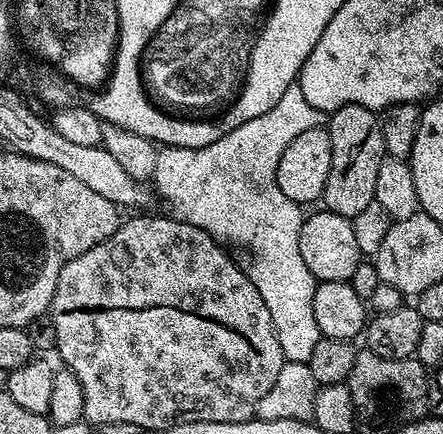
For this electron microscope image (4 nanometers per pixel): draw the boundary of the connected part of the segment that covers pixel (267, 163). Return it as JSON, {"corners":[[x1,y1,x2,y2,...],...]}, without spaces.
{"corners":[[294,84,286,88,286,92,282,92,282,100,278,100,278,104,270,108,270,112,262,112,262,116,254,116,254,120,238,124,238,128,214,140,214,144,206,144,202,148,166,146,157,149,151,176,159,201,161,198,172,209,169,210,171,217,202,228,221,244,227,243,229,247,241,246,252,253,248,258,248,266,246,265,248,279,254,284,254,288,258,288,258,296,262,296,266,309,270,311,278,344,282,344,282,352,289,362,307,363,322,335,314,320,317,281,310,268,306,268,306,263,302,261,302,251,298,249,298,232,302,232,306,214,305,211,300,211,303,210,301,203,286,200,286,196,282,196,282,188,278,188,276,183,278,160,282,160,286,144,290,144,290,140,294,140,298,132,306,132,306,128,327,127,328,119,329,115,314,108,302,94,302,88]]}

